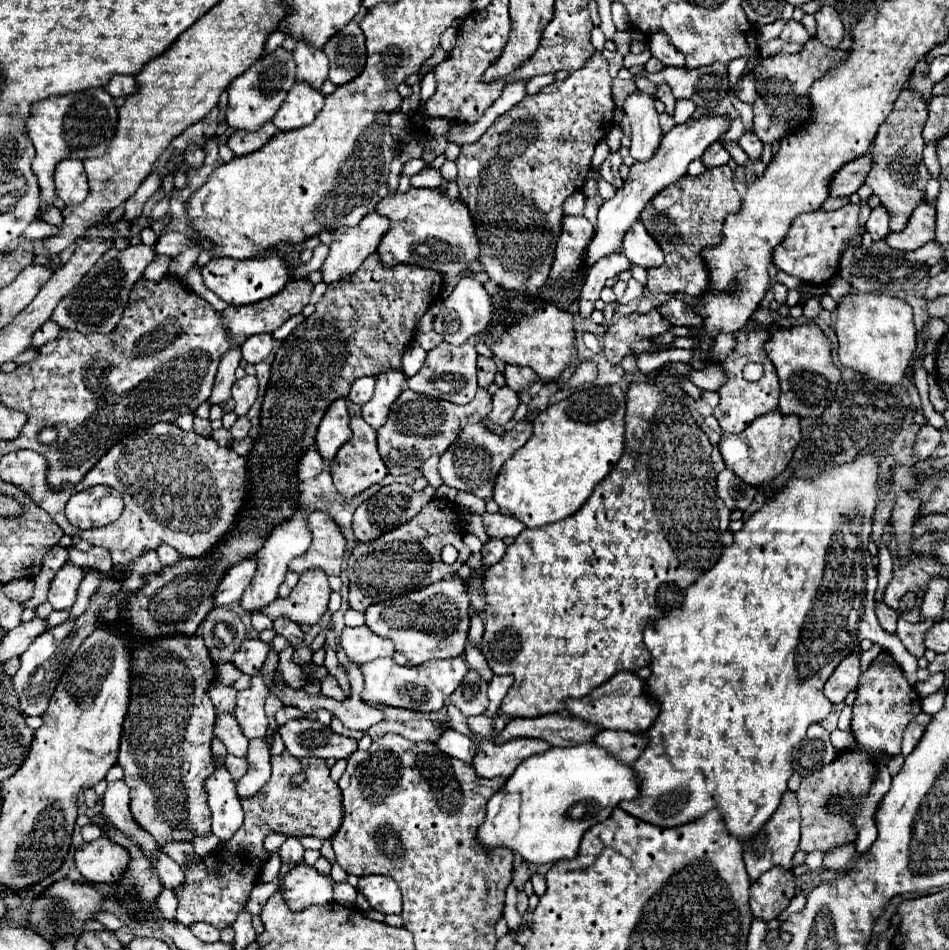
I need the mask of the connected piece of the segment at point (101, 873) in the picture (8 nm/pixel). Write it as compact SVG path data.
M102 836L94 842L78 846L74 854L74 864L88 882L116 884L128 870L130 852L124 846Z

